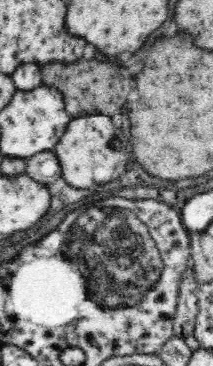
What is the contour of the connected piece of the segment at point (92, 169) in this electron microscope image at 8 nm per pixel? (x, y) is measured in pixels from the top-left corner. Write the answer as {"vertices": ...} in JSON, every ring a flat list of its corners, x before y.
{"vertices":[[93,113,74,117,59,139,59,144,54,146,54,150,66,182,75,186,77,190,83,190,83,188,91,188,93,184,105,184,115,180,129,162,127,146,129,146,127,136,113,126,109,116]]}

